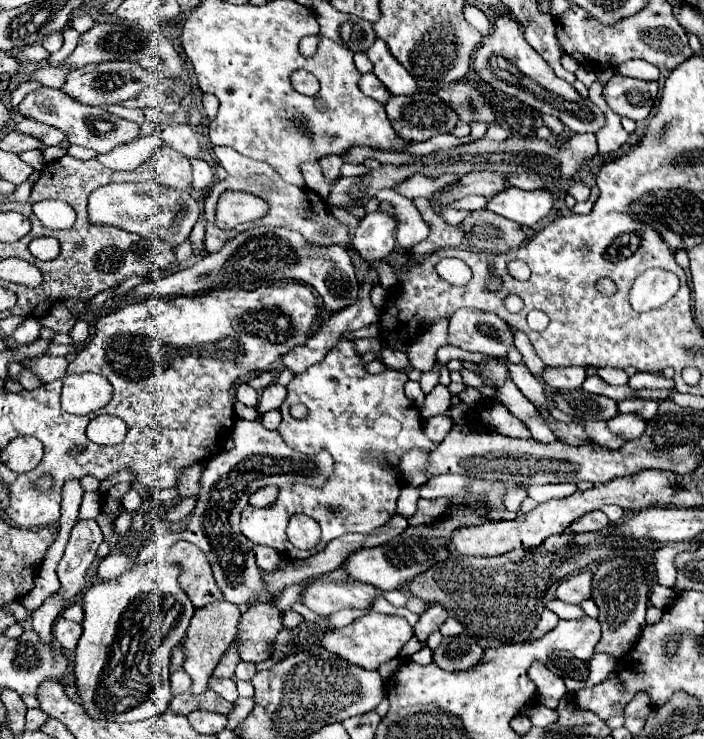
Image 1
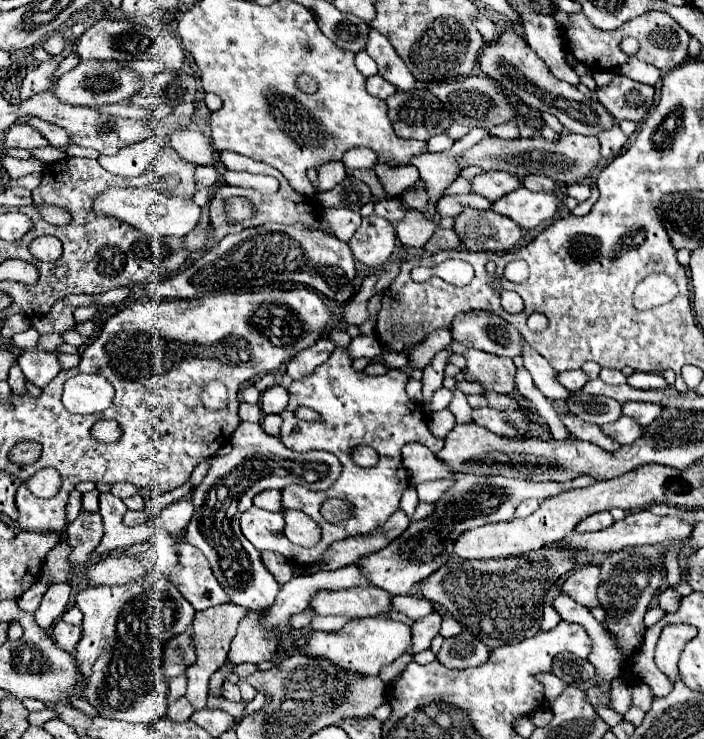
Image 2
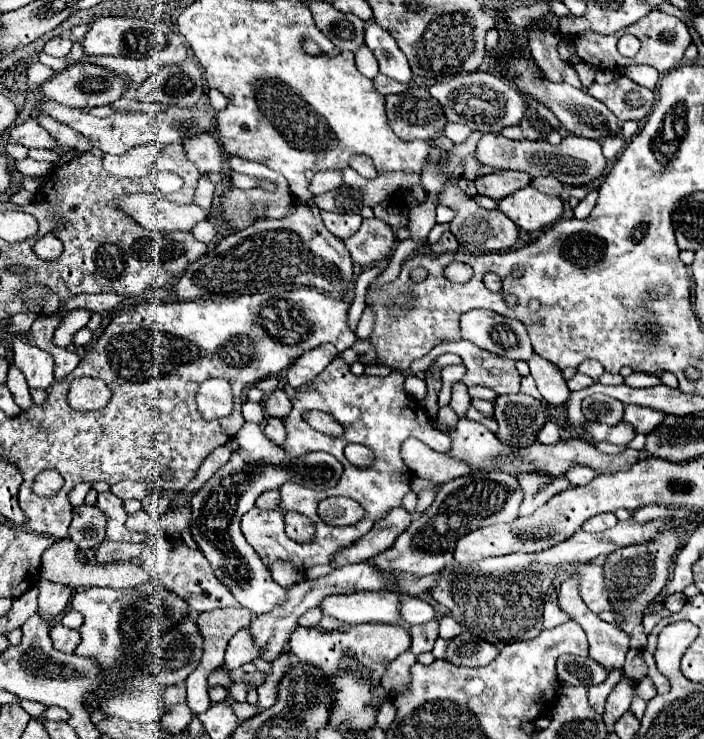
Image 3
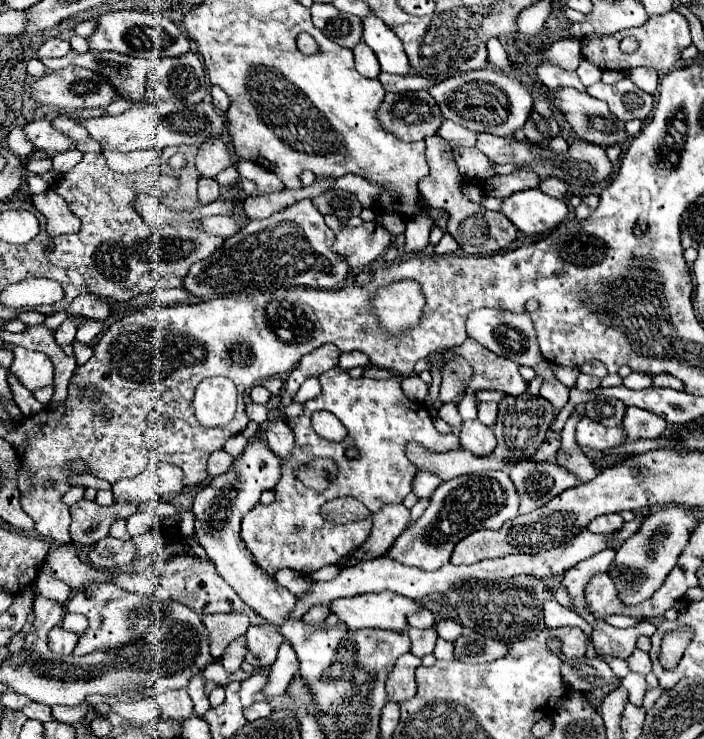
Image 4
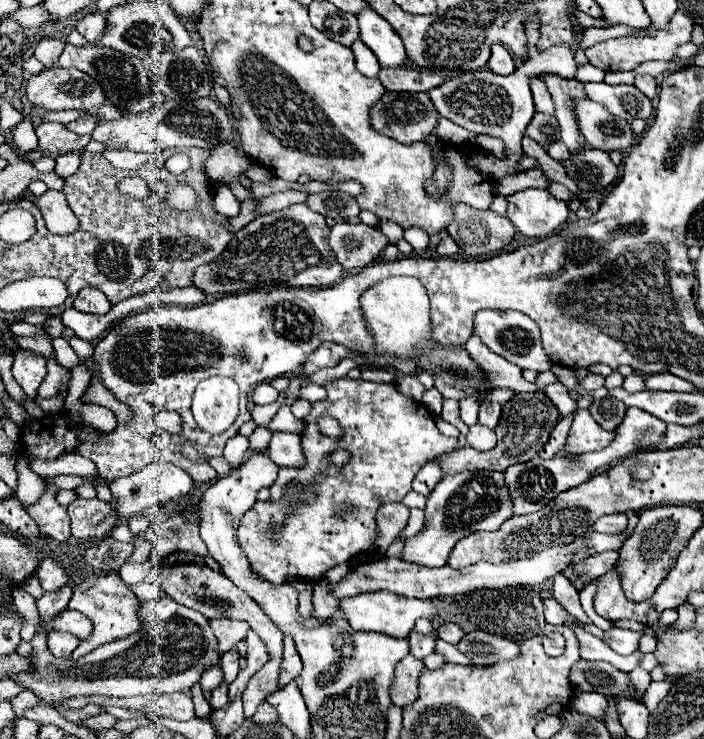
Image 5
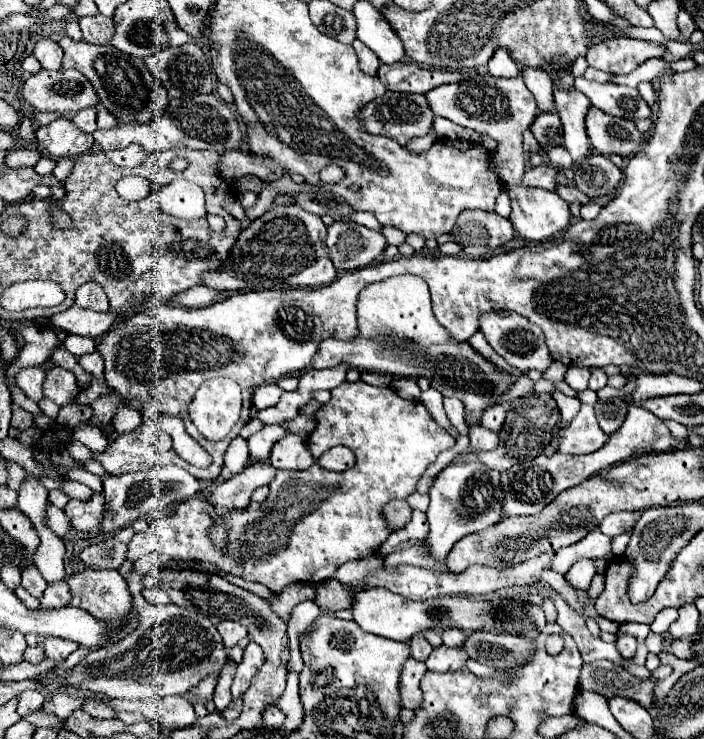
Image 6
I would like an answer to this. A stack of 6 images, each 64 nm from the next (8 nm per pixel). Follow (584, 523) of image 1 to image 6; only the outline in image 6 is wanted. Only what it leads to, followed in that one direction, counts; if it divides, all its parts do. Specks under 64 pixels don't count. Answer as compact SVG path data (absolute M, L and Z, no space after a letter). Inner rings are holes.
M614 512L614 514L608 514L600 524L598 524L598 530L604 532L606 536L614 538L622 532L628 532L636 520L640 518L640 512Z

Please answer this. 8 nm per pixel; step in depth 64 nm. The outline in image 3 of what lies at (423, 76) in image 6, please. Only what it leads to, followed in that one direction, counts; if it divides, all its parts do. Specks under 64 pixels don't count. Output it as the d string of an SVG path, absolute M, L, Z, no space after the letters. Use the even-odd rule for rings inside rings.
M378 74L372 82L374 82L376 92L380 92L382 96L398 94L398 92L402 92L402 90L408 90L408 88L410 88L410 86L406 86L406 84L396 84L394 80L388 80L388 76L384 76L384 74Z

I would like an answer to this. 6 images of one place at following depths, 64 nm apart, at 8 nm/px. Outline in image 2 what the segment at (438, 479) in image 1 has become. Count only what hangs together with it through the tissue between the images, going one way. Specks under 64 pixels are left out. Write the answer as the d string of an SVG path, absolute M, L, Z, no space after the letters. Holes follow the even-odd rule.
M456 476L452 478L442 478L442 480L434 480L434 482L424 482L424 484L418 484L416 490L418 490L418 496L422 502L436 502L444 492L448 492L456 482Z

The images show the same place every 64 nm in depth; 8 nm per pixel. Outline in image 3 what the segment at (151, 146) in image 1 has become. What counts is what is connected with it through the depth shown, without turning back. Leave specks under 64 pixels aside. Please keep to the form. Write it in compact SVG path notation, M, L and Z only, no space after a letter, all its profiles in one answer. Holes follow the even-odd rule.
M124 152L120 156L110 156L104 154L102 162L106 172L122 178L136 178L136 176L146 176L148 168L154 164L158 158L158 152Z

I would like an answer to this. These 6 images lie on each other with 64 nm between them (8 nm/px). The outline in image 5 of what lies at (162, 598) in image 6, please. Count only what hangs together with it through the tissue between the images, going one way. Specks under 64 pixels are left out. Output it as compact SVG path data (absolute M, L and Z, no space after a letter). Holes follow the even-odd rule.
M140 582L140 584L132 584L130 590L144 602L148 600L154 600L154 598L160 598L162 596L162 590L156 586L156 584L150 584L150 582Z

